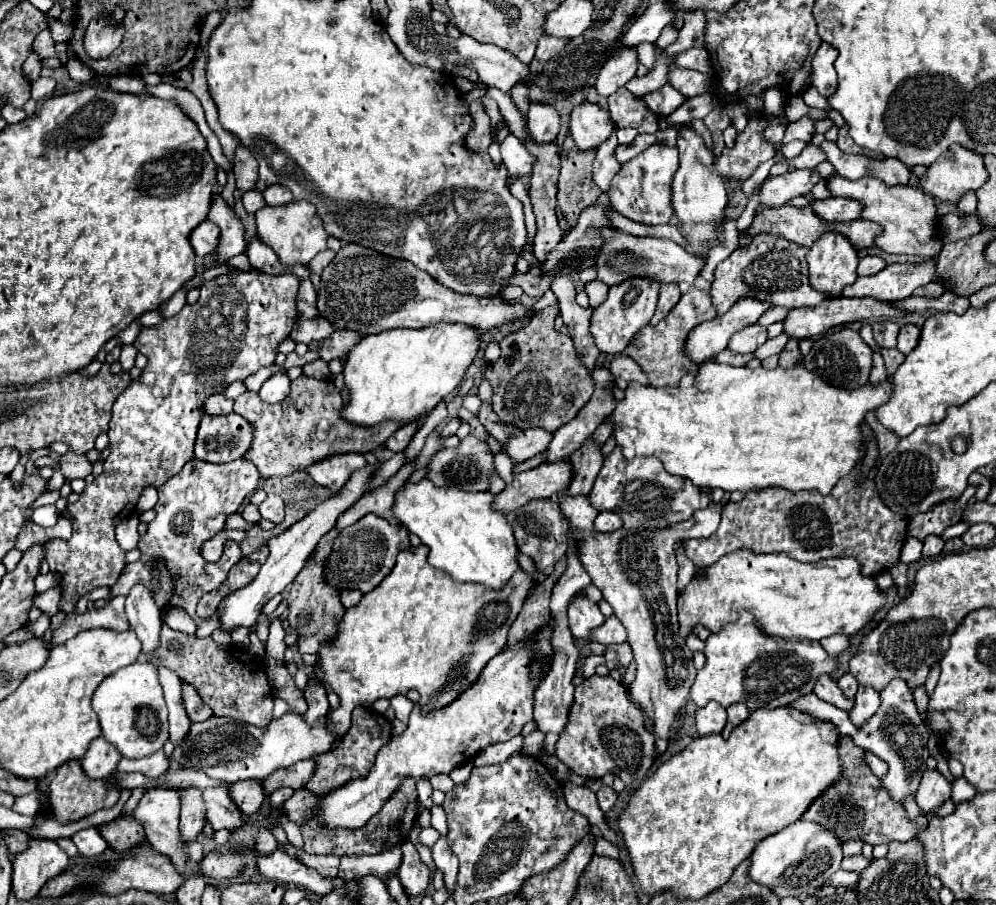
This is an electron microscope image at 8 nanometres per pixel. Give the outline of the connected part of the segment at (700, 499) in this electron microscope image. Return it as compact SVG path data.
M615 448L603 462L603 468L597 474L595 486L589 494L591 506L599 512L619 512L623 520L623 528L671 528L693 516L695 510L707 508L709 498L701 494L691 480L683 480L665 472L657 458L635 458L627 462L621 454L621 448Z

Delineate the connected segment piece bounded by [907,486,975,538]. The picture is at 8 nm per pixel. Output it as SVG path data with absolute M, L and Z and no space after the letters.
M969 486L959 498L957 502L943 502L943 504L937 504L935 508L923 512L923 514L917 514L913 518L909 518L909 524L907 524L907 536L913 536L913 538L925 538L933 532L943 532L947 526L951 524L957 524L959 518L961 518L961 512L965 508L965 504L971 500L971 496L975 494L975 488Z

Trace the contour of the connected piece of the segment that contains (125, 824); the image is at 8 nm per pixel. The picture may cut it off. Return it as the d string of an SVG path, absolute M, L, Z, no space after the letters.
M131 816L103 824L103 826L99 826L99 832L107 840L107 844L115 850L127 850L145 840L143 826L137 820L133 820Z

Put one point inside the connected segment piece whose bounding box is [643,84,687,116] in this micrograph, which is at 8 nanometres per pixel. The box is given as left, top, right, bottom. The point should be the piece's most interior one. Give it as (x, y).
(663, 101)

